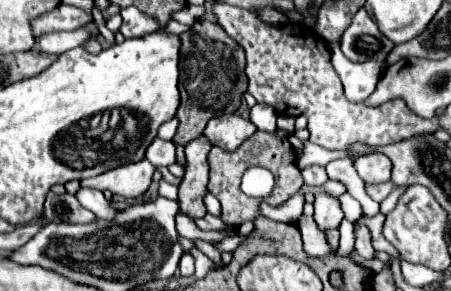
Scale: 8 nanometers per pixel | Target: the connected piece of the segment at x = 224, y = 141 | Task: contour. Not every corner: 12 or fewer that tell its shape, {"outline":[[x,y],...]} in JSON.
{"outline":[[238,114],[212,118],[204,136],[234,152],[258,128]]}

